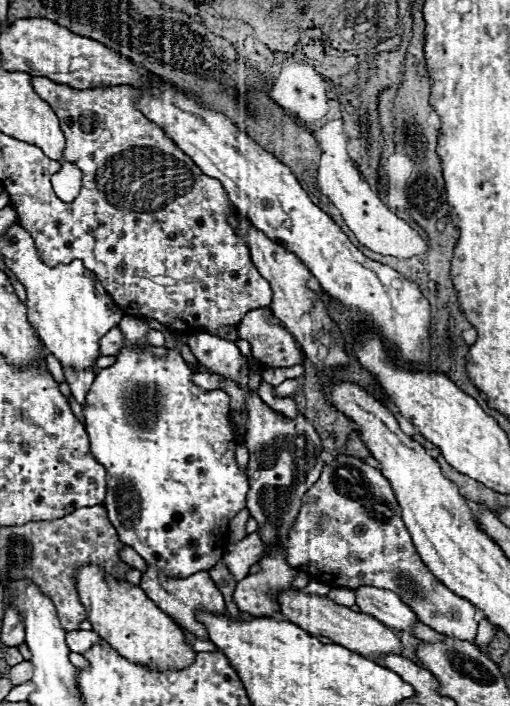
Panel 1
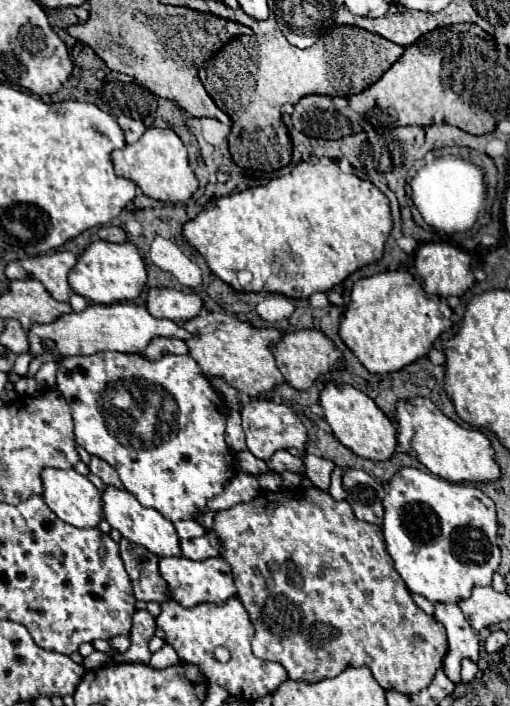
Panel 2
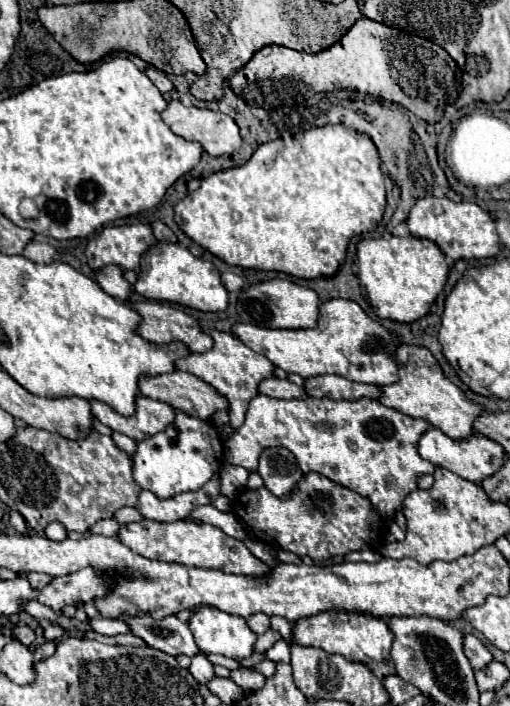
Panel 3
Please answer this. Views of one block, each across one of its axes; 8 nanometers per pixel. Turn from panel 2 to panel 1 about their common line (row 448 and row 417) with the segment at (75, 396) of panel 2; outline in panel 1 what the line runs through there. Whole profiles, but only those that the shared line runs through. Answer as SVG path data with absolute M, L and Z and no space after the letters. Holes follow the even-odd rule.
M124 316L122 322L118 324L118 328L122 330L122 334L126 336L126 348L122 348L120 354L116 354L116 364L110 368L102 368L96 374L96 380L90 388L88 394L88 404L84 406L84 418L86 418L86 432L90 436L90 448L94 458L106 468L106 480L108 480L108 490L106 490L106 500L104 500L104 508L108 512L110 522L116 526L120 540L134 548L146 562L148 566L156 566L164 572L164 576L168 578L186 578L194 572L202 572L202 570L210 570L218 564L218 560L222 560L224 554L224 538L228 532L228 522L236 516L236 512L240 512L242 508L246 508L246 494L248 494L248 478L246 472L242 472L234 460L234 450L236 450L236 436L230 424L230 396L222 390L204 390L200 386L196 386L192 382L192 370L188 368L188 364L182 360L178 348L172 348L166 356L166 360L158 360L154 356L150 356L150 352L138 352L132 350L132 344L148 344L146 334L148 334L148 324L130 316Z

